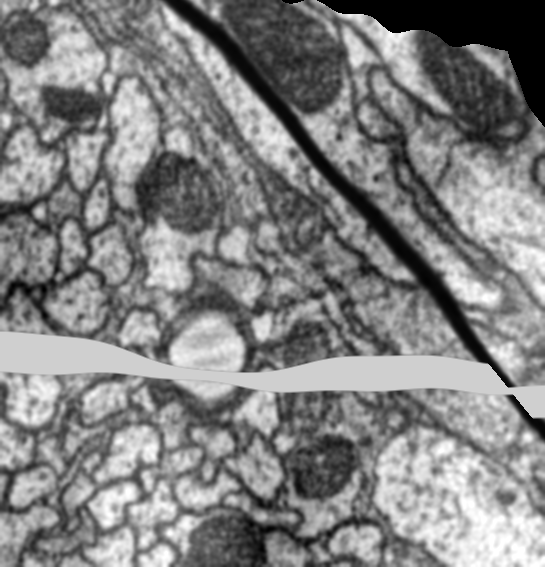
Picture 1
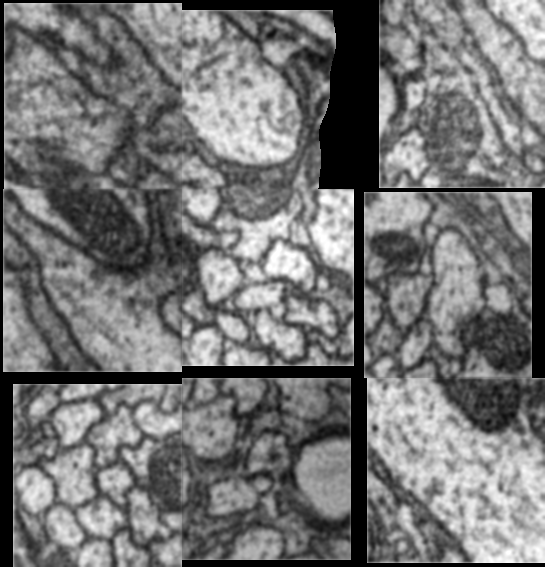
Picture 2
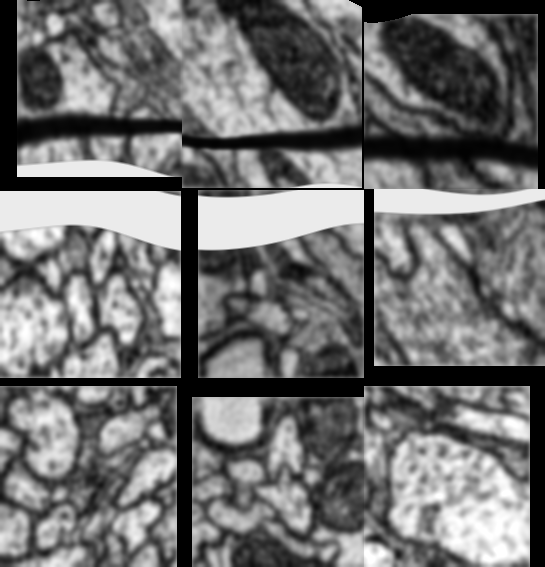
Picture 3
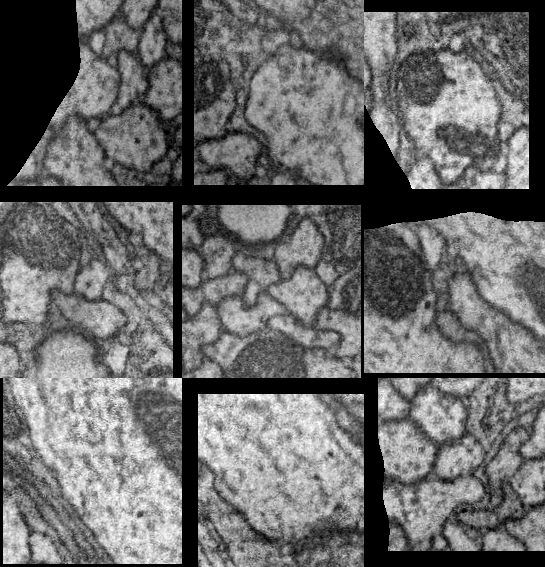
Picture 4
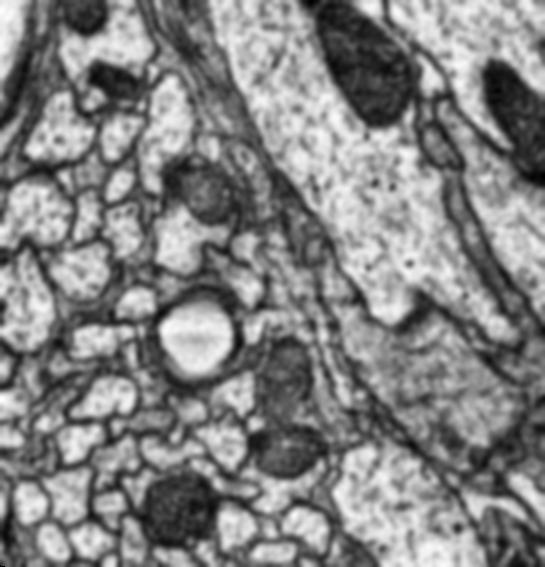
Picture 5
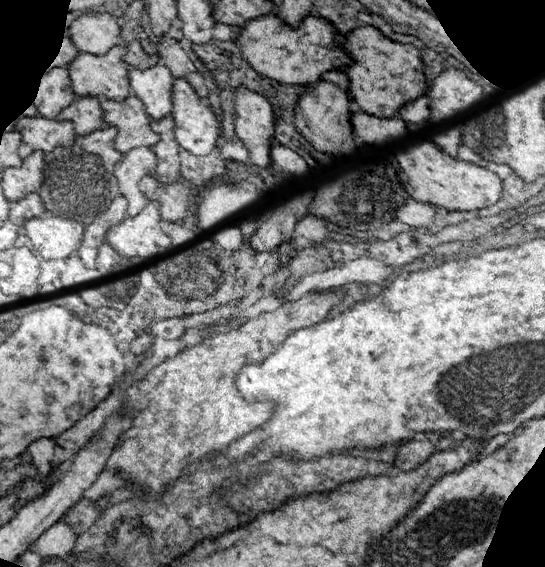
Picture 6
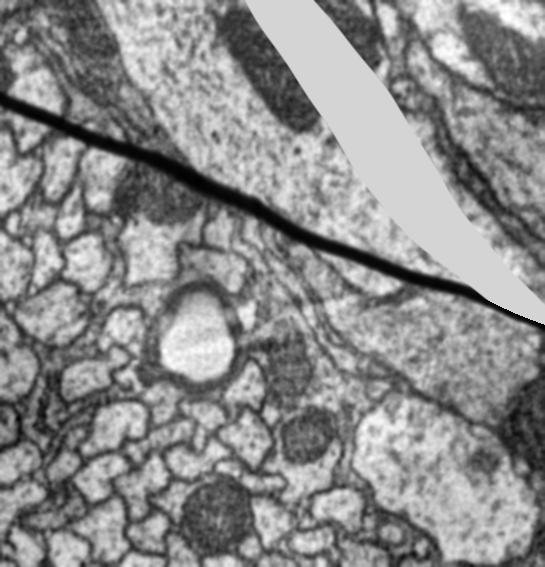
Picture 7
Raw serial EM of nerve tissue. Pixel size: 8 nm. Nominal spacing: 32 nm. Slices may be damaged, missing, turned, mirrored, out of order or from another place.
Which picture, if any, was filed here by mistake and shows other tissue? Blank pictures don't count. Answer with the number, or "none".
none

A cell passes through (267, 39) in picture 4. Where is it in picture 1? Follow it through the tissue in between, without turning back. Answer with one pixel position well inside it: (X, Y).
(396, 418)

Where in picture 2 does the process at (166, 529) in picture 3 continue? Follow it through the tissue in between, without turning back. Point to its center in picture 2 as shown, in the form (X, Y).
(118, 431)

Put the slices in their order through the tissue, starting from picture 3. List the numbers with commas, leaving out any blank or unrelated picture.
3, 6, 2, 5, 1, 7, 4

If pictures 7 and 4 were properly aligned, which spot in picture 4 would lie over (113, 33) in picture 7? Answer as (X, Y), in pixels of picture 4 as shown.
(22, 410)

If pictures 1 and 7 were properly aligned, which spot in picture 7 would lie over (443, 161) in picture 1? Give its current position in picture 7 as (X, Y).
(480, 129)

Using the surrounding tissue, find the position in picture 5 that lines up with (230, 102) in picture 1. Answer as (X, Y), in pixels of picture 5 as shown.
(260, 124)

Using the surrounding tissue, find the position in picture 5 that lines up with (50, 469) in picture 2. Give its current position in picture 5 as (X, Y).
(48, 485)

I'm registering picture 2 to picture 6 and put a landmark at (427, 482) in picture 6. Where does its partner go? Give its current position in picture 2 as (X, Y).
(34, 226)

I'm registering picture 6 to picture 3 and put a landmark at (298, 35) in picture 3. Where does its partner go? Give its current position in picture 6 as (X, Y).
(517, 396)

